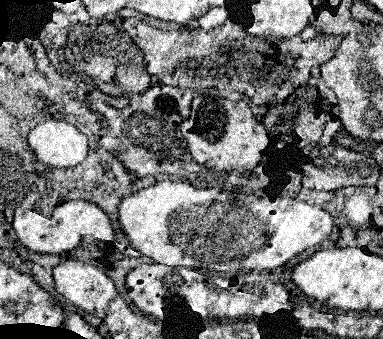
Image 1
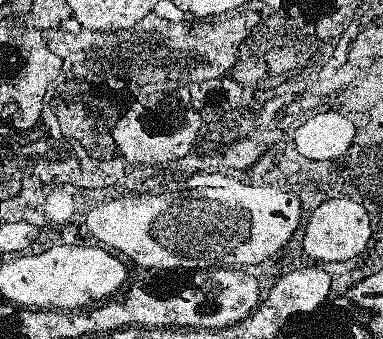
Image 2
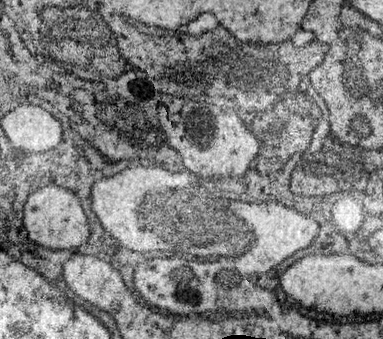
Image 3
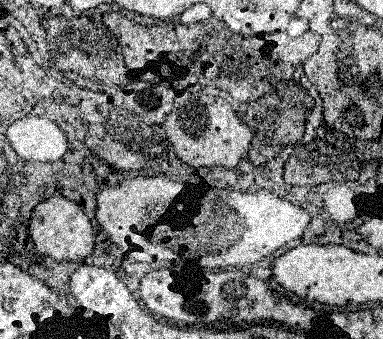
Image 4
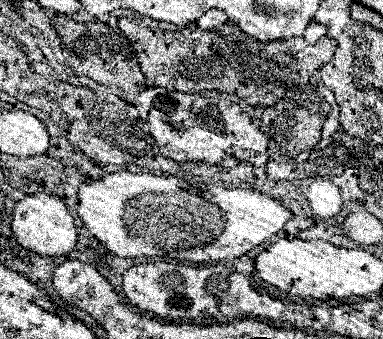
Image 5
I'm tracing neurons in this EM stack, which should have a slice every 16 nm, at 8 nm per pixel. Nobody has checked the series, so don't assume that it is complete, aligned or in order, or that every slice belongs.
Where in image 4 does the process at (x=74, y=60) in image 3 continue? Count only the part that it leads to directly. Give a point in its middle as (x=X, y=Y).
(x=79, y=45)

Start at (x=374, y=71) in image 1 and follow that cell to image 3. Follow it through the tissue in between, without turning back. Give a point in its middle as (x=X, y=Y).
(x=371, y=91)

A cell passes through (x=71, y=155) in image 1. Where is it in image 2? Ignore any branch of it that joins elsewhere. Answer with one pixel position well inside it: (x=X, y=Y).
(x=327, y=136)

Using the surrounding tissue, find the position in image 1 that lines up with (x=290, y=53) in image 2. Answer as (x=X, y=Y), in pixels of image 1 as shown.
(x=91, y=60)

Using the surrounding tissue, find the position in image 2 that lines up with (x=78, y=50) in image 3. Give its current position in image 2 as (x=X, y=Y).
(x=279, y=58)

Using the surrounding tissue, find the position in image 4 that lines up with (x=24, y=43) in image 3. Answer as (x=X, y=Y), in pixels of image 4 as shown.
(x=31, y=53)

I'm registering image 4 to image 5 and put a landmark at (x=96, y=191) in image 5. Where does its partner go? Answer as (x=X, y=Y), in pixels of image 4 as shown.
(x=112, y=196)

